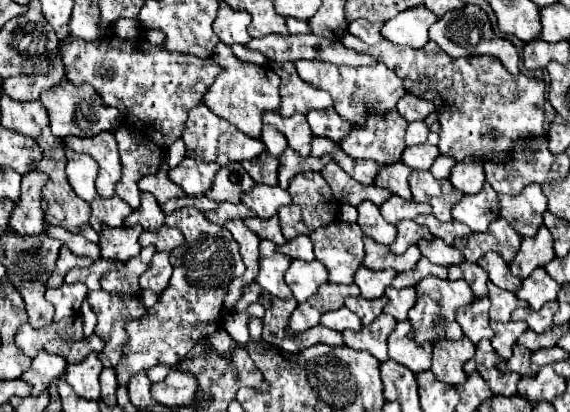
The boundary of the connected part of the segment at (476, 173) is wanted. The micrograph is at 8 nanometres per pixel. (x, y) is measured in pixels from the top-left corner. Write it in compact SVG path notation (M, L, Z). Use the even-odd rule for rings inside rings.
M473 156L469 160L457 162L449 180L453 186L465 194L477 194L483 184L485 184L485 170L483 170L483 160Z

